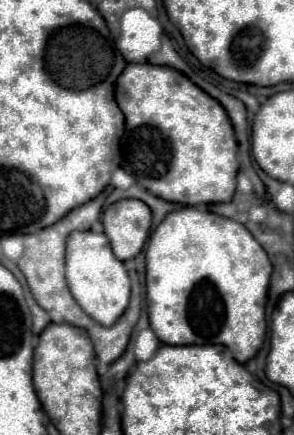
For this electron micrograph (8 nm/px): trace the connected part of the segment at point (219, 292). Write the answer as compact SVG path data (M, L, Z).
M195 207L171 211L149 237L145 271L149 321L161 343L225 345L239 363L247 363L251 357L255 357L267 333L265 301L271 277L271 261L245 225Z

